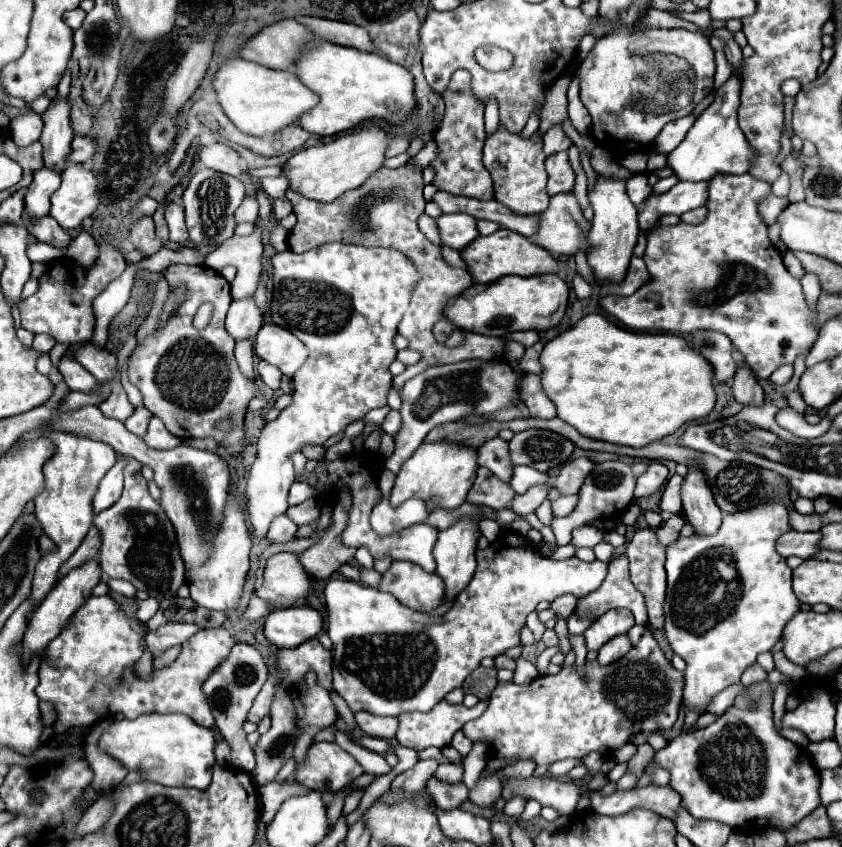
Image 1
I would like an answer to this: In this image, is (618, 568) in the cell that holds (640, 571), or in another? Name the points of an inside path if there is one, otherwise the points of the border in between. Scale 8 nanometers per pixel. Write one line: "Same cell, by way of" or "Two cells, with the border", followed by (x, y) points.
Two cells, with the border (625, 554), (629, 560), (629, 573), (632, 584), (645, 598), (648, 625)

